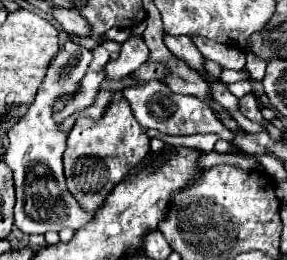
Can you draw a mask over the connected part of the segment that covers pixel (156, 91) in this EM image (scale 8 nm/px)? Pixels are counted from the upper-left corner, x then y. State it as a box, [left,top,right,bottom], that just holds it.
[124,82,232,142]

